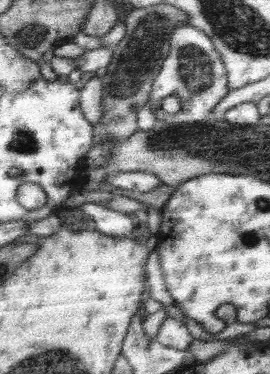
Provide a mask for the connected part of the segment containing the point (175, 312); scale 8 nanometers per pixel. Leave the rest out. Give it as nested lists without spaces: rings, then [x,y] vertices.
[[[157,250],[152,251],[148,257],[148,292],[150,298],[160,301],[169,317],[177,319],[187,327],[183,311],[175,306],[173,298],[167,291]]]

